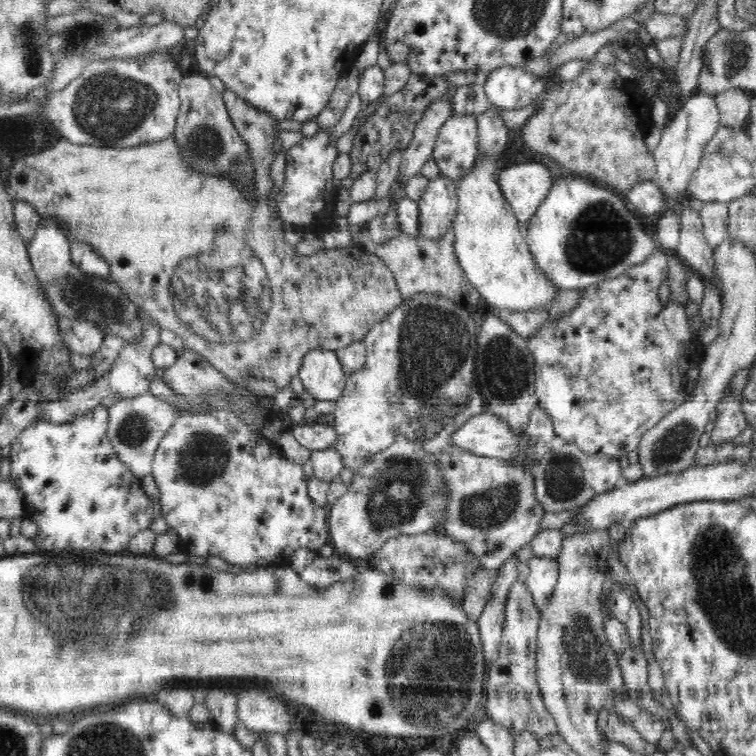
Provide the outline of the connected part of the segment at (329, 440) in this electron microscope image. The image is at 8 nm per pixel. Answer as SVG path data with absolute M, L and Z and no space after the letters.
M304 422L299 425L288 426L288 432L308 450L334 447L336 431L334 427L316 422Z

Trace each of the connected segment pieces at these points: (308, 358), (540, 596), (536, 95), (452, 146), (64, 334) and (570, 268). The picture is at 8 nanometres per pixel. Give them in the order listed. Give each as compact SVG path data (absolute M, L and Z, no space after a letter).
M312 349L302 359L297 374L305 390L314 399L334 401L341 397L346 382L346 374L334 351Z
M532 557L524 563L528 571L523 579L532 594L534 605L541 612L552 599L559 576L559 561Z
M501 66L487 76L486 97L500 109L526 108L532 101L541 100L550 86L548 78L535 77L523 66Z
M474 114L453 115L438 130L433 160L444 177L457 182L477 162L479 146L478 122Z
M59 317L58 328L65 347L81 356L90 357L96 353L106 336L93 322L66 317Z
M574 174L556 178L550 187L549 194L538 205L537 211L530 220L525 241L538 268L542 269L546 279L550 279L558 290L576 288L586 290L589 286L618 277L630 265L637 265L648 260L658 248L655 237L648 234L642 227L640 218L636 218L630 211L622 195Z

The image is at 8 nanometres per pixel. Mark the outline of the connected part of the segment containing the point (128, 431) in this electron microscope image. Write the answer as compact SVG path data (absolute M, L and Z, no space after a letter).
M146 391L140 396L119 398L107 409L107 437L120 461L136 476L151 474L155 452L161 438L178 418L176 407Z

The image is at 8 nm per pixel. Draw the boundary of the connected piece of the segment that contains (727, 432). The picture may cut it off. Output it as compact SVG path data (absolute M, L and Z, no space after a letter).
M725 394L717 404L717 419L710 433L709 444L722 444L736 438L746 428L747 420L742 412L740 394Z

